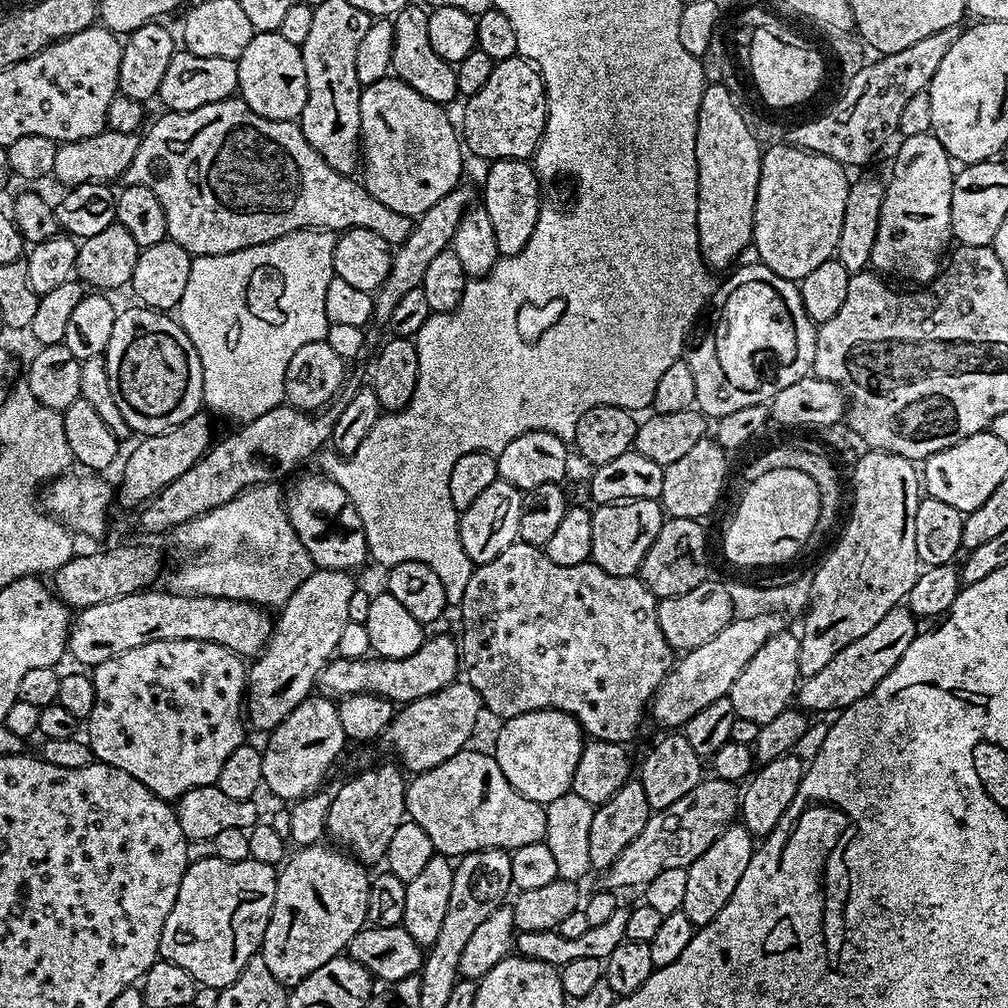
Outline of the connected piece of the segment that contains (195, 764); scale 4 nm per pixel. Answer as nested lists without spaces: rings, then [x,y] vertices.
[[[205,640],[146,642],[138,650],[126,650],[126,654],[95,665],[90,675],[94,706],[86,721],[86,743],[92,747],[93,757],[101,764],[126,770],[161,800],[176,802],[191,788],[215,785],[224,759],[245,743],[242,709],[248,668],[242,657],[226,646]]]

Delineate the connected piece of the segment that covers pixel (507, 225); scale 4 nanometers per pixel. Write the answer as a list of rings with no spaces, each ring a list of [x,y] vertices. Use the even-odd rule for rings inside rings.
[[[514,158],[494,160],[487,165],[487,168],[488,173],[484,176],[482,206],[486,214],[490,214],[500,255],[517,256],[526,246],[526,242],[530,242],[530,234],[534,234],[534,226],[540,217],[542,181],[537,176],[535,167],[528,160]]]

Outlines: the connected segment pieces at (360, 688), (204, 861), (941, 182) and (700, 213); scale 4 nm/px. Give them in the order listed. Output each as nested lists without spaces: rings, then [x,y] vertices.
[[[429,635],[424,645],[414,650],[414,654],[410,654],[410,658],[398,658],[397,660],[333,658],[320,671],[318,688],[329,698],[343,698],[363,692],[373,692],[376,696],[386,697],[392,701],[393,705],[403,706],[457,683],[461,668],[459,643],[453,637],[451,640],[448,636]]]
[[[216,855],[193,859],[178,886],[178,898],[174,898],[166,926],[162,926],[160,956],[182,966],[182,970],[194,977],[197,985],[222,989],[234,982],[234,978],[242,974],[246,962],[250,962],[250,958],[261,951],[274,906],[276,873],[273,865],[251,858],[240,862],[223,861]]]
[[[931,132],[905,136],[899,142],[892,177],[886,180],[870,264],[885,277],[901,276],[904,280],[917,280],[915,283],[923,286],[941,271],[948,240],[953,239],[950,198],[954,164],[942,142]]]
[[[708,82],[704,85],[702,102],[700,109],[696,112],[696,233],[700,243],[700,256],[709,269],[727,269],[728,263],[736,259],[744,250],[752,244],[752,227],[754,226],[754,206],[756,205],[756,195],[758,194],[758,178],[760,177],[760,157],[762,155],[762,144],[756,141],[747,126],[747,115],[740,113],[740,108],[736,105],[736,100],[732,97],[733,89],[721,82]]]

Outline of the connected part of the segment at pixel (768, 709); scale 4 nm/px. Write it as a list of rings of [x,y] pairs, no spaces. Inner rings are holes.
[[[785,630],[771,636],[758,650],[758,654],[754,654],[750,662],[746,662],[746,670],[738,674],[730,693],[737,716],[750,718],[750,722],[762,725],[790,707],[798,691],[798,681],[801,679],[798,670],[799,645],[799,635],[795,631]]]

